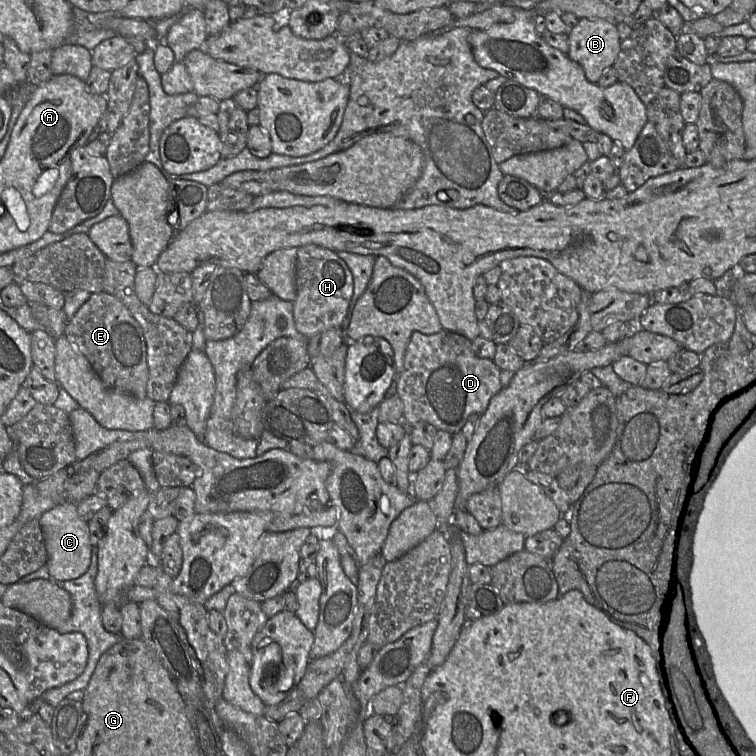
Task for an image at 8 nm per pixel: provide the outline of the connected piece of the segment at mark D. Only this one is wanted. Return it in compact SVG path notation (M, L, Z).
M444 329L431 335L414 332L406 347L403 371L396 382L397 395L403 404L402 423L410 428L418 422L427 422L451 435L461 432L469 416L481 415L491 398L503 388L500 372L492 359L477 357L471 341L460 334Z

